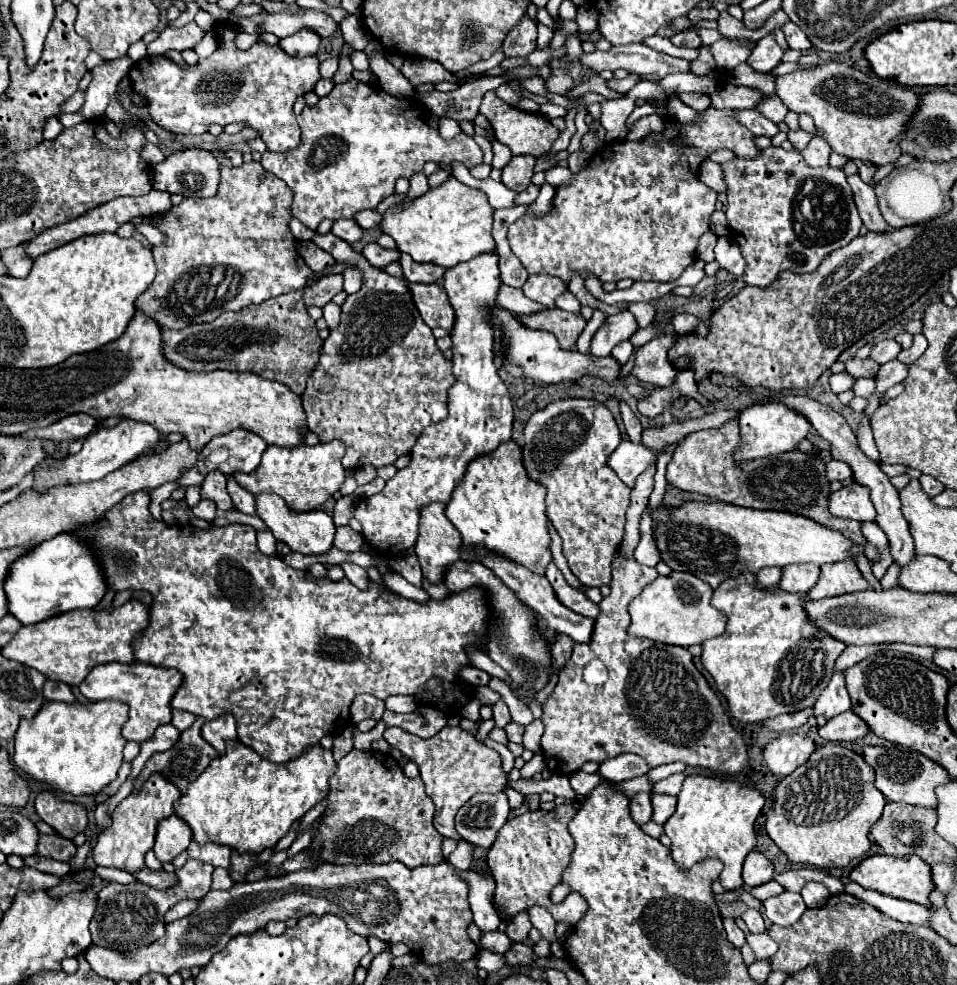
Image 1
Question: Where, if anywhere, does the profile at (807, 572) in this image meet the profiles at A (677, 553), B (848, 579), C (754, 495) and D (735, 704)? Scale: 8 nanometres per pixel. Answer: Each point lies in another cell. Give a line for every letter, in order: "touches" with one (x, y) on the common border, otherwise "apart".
A: touches (802, 563)
B: touches (815, 582)
C: apart
D: touches (790, 592)

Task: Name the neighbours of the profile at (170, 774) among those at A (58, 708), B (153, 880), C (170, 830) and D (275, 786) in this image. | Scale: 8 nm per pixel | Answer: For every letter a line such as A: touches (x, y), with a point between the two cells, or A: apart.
A: apart
B: apart
C: apart
D: touches (201, 774)

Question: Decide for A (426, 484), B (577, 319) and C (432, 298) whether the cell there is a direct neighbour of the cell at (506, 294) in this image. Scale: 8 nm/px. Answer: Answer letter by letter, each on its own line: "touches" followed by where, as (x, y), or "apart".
A: touches (496, 293)
B: touches (531, 313)
C: apart

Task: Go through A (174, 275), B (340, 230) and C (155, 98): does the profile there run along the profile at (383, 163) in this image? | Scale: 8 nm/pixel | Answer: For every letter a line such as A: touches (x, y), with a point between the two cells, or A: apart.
A: touches (284, 182)
B: touches (343, 218)
C: touches (293, 148)

